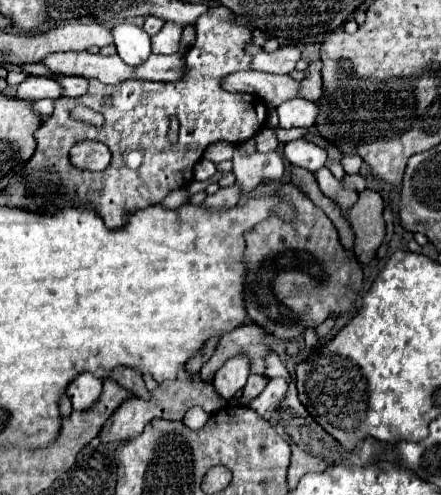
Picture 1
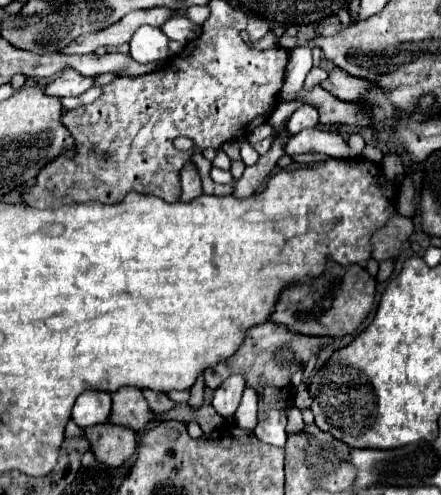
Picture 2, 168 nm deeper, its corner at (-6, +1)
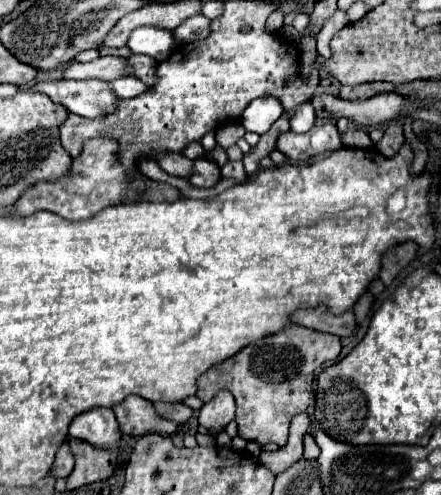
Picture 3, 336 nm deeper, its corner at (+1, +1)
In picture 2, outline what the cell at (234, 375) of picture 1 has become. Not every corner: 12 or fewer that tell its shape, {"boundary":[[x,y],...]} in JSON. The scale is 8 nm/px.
{"boundary":[[228,376],[214,392],[214,410],[232,418],[242,400],[246,378]]}

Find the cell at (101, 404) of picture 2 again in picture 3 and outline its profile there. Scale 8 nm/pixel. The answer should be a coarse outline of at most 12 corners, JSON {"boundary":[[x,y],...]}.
{"boundary":[[111,408],[79,414],[69,436],[103,450],[117,448],[121,430]]}

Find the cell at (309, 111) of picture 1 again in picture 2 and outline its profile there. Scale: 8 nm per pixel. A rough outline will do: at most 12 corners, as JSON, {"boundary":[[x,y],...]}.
{"boundary":[[302,104],[286,122],[290,134],[318,124],[318,110]]}

